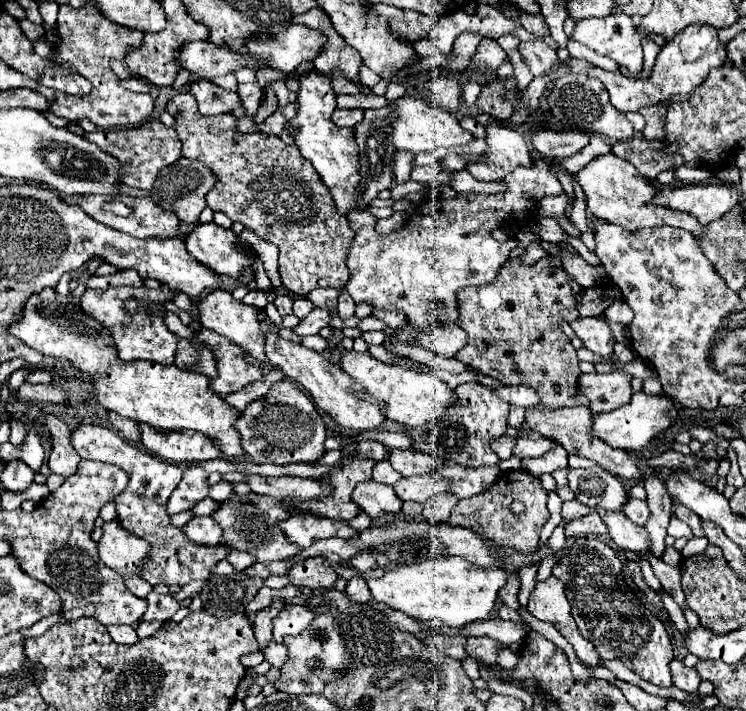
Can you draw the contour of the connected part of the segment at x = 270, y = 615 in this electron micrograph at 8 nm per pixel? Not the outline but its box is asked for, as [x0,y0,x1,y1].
[253,600,285,652]

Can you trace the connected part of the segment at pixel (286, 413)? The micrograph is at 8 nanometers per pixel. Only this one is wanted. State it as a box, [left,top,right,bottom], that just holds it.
[235,380,327,464]

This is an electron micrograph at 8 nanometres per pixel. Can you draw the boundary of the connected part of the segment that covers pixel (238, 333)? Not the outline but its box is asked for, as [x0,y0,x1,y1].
[195,288,269,366]

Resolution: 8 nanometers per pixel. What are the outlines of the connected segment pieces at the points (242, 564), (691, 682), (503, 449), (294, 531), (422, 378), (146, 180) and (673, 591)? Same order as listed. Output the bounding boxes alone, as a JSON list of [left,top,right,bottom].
[[227,548,255,570],[671,660,701,694],[493,428,521,460],[279,514,359,548],[339,350,453,426],[85,120,181,190],[649,558,685,606]]

